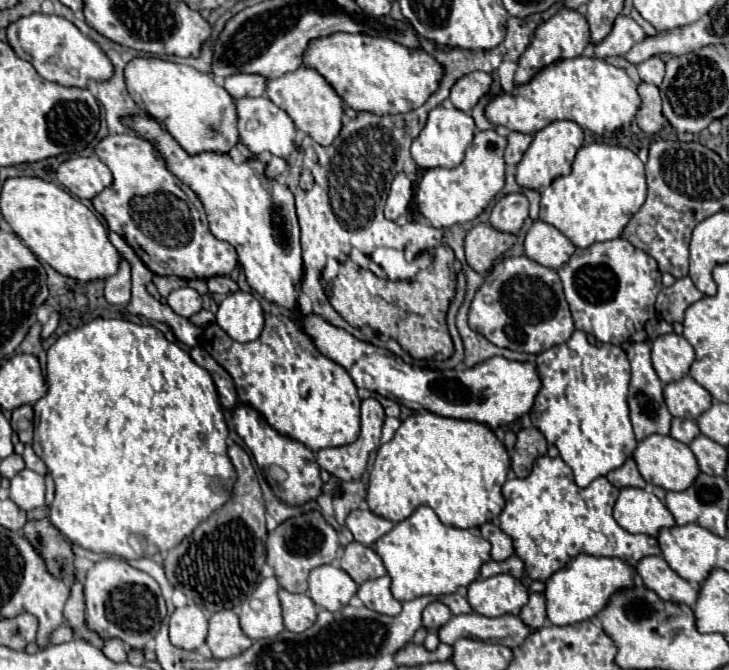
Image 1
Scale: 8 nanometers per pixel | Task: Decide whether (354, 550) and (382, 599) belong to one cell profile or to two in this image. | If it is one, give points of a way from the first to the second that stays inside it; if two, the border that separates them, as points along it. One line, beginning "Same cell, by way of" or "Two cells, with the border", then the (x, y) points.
Two cells, with the border (359, 585), (362, 584), (362, 582), (367, 582), (368, 580), (375, 580), (376, 578), (382, 578), (382, 576), (388, 575)

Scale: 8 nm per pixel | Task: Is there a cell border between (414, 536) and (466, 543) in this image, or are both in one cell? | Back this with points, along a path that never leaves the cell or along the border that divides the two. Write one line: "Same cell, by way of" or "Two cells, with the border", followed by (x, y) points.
Same cell, by way of (439, 540)

